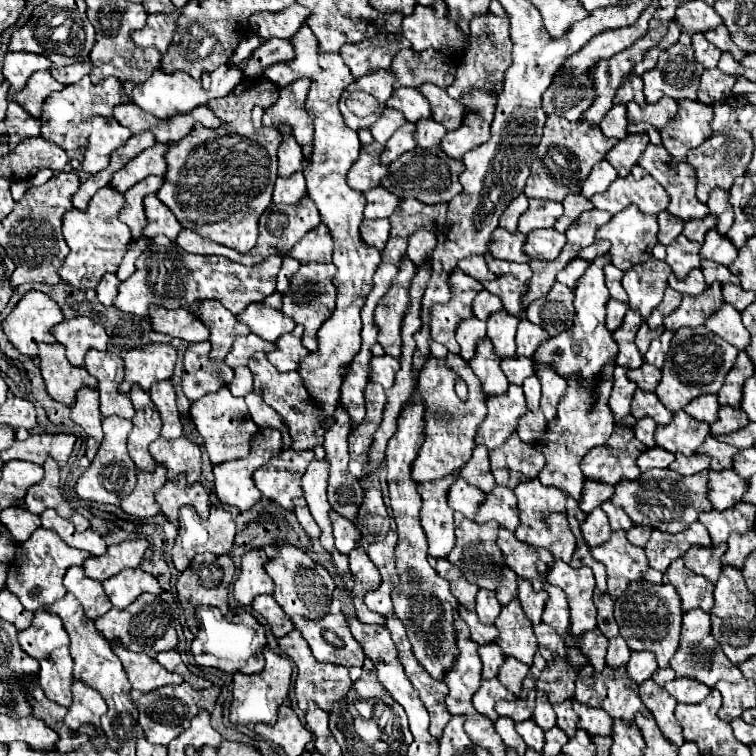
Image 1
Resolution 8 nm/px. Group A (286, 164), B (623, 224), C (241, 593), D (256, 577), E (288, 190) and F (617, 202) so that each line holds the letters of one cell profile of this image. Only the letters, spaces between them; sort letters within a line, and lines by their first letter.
A
B
C D
E
F

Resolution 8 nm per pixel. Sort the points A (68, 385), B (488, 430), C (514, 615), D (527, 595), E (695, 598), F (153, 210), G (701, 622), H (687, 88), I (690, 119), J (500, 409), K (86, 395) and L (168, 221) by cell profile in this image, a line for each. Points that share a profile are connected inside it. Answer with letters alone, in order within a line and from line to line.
A
B J
C
D
E
F L
G
H
I
K

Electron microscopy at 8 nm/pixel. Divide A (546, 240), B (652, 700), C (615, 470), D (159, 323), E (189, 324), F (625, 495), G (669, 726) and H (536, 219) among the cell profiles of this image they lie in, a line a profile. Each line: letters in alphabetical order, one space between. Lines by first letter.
A
B G
C
D E
F
H

